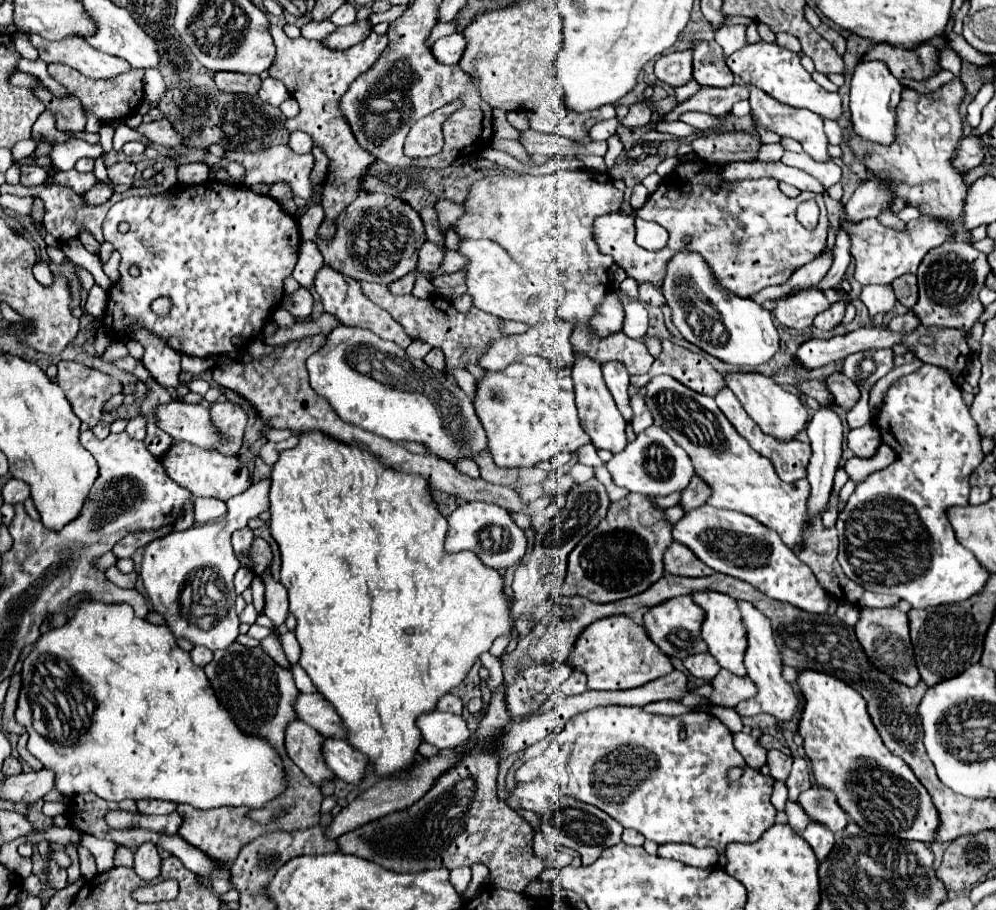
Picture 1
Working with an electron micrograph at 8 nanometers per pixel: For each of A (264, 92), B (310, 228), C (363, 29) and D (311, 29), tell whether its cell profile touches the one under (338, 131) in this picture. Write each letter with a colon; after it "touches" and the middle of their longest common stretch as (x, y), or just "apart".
A: touches (282, 83)
B: touches (336, 220)
C: touches (347, 47)
D: touches (311, 39)

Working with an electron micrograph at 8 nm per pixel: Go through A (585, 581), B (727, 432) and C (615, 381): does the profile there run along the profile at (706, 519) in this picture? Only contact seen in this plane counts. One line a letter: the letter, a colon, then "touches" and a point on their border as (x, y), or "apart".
A: touches (671, 533)
B: touches (781, 540)
C: apart

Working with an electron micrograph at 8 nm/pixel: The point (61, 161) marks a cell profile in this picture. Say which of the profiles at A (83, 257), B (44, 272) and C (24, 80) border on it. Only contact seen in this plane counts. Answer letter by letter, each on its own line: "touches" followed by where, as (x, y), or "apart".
A: apart
B: apart
C: apart

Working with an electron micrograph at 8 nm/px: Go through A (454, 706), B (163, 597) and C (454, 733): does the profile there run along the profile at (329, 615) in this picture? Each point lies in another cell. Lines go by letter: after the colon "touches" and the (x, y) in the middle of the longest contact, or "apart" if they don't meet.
A: touches (440, 698)
B: touches (268, 493)
C: touches (419, 727)

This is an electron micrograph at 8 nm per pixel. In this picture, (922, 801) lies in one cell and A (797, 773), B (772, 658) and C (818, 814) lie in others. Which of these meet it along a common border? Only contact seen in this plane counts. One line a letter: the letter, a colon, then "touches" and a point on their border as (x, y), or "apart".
A: touches (809, 769)
B: touches (798, 692)
C: touches (834, 799)

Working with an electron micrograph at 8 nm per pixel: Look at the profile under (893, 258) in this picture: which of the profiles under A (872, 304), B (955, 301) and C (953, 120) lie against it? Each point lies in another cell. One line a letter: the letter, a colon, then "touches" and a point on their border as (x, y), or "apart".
A: touches (877, 284)
B: touches (929, 251)
C: touches (940, 221)

